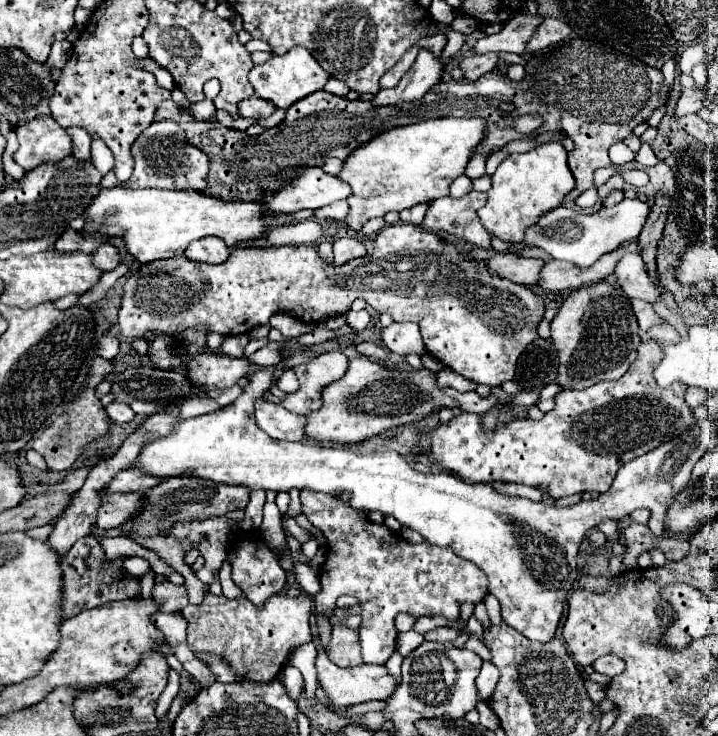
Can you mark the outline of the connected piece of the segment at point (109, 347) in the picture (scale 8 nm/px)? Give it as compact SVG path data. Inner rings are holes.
M102 337L100 339L100 349L98 349L98 353L100 353L100 357L104 357L104 359L114 359L116 357L116 353L118 353L118 339L114 339L114 337Z

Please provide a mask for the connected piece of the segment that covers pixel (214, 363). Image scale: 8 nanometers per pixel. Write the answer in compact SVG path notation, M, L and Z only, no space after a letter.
M198 353L188 363L190 381L198 381L198 385L234 385L238 379L248 377L254 371L254 363L248 357L232 359L218 353Z

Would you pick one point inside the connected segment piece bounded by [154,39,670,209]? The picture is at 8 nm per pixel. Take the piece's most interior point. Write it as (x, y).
(596, 96)

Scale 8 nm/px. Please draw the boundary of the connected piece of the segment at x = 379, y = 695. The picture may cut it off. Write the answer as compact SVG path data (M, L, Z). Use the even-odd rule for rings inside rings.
M318 637L314 639L314 645L316 645L316 651L318 651L318 655L316 655L318 685L320 685L320 689L326 693L326 697L328 697L328 701L332 703L334 709L338 709L338 707L346 709L348 705L364 703L364 701L370 701L370 699L380 699L380 701L384 701L384 699L388 699L388 697L394 693L394 689L398 687L398 681L394 681L394 679L388 675L388 671L386 671L384 665L358 665L358 667L342 669L342 667L334 665L334 663L326 657L326 653L324 653L324 649L322 649L322 641L320 641Z

